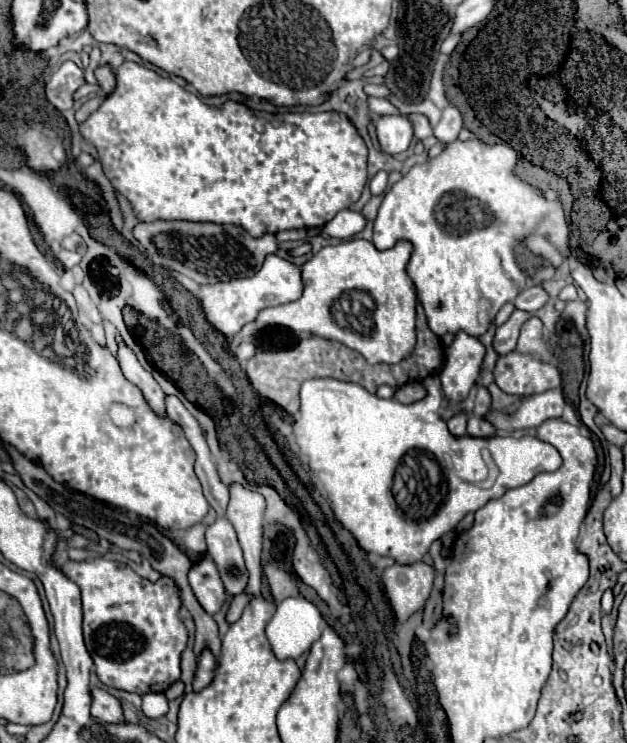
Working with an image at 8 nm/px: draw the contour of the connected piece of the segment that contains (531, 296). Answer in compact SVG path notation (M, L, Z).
M533 287L533 289L525 289L515 301L515 309L527 311L527 313L535 313L539 307L543 307L543 303L547 303L549 295L545 293L543 287Z

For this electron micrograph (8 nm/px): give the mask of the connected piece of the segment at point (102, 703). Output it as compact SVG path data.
M93 689L93 717L103 723L125 723L121 703L103 689Z

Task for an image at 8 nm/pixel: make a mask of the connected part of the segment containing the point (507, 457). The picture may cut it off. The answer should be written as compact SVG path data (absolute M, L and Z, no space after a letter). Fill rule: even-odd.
M429 375L427 379L423 379L423 385L427 389L427 397L421 399L421 401L415 401L411 405L405 405L405 403L391 401L391 399L379 399L373 393L369 393L367 389L359 387L357 383L345 383L345 381L337 381L337 379L309 379L301 385L301 411L299 411L299 419L293 423L293 437L295 437L297 449L299 449L301 455L305 455L309 459L309 469L311 469L313 481L315 481L317 487L325 489L327 499L331 503L331 509L333 509L337 521L347 531L353 533L353 537L357 539L357 543L363 551L375 553L379 557L393 557L395 563L399 563L399 565L411 565L411 563L421 561L423 555L429 551L433 541L437 541L437 539L441 539L441 535L447 535L449 531L453 531L457 527L457 523L467 513L475 513L489 499L497 499L507 489L521 487L521 485L529 483L539 471L555 471L555 469L561 467L559 451L555 451L555 447L551 447L549 443L543 443L543 441L535 439L533 435L525 435L521 439L499 437L499 435L495 435L491 439L471 439L469 435L465 435L463 439L451 437L451 433L447 431L447 423L439 417L439 409L444 402L439 375Z

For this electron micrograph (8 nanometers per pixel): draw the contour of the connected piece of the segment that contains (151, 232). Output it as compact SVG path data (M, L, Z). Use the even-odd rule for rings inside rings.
M153 221L153 223L137 223L133 227L133 237L137 241L139 251L143 251L155 265L177 271L199 285L231 281L239 277L251 277L263 265L265 257L279 251L275 235L263 235L261 239L253 239L247 231L235 225L215 225L215 223L191 223L191 221Z

